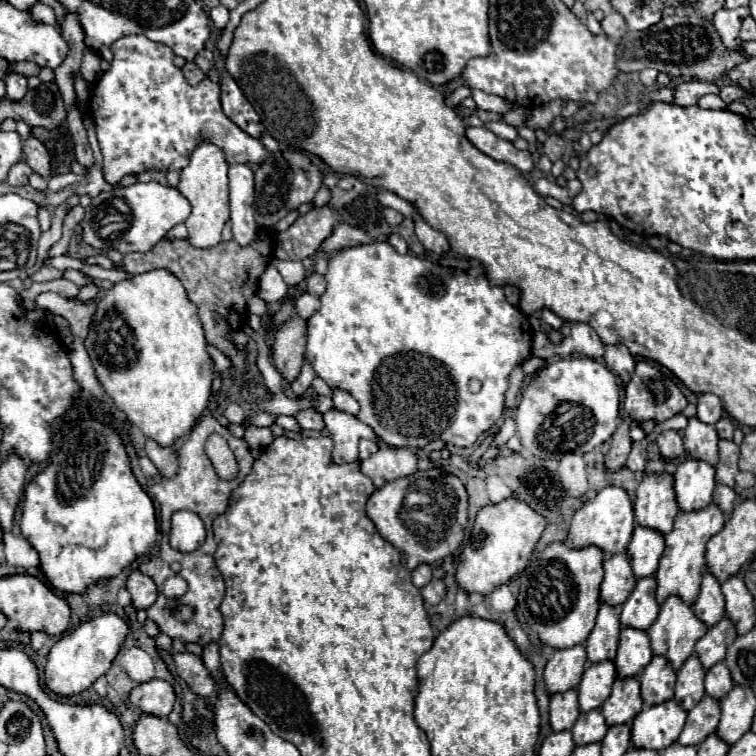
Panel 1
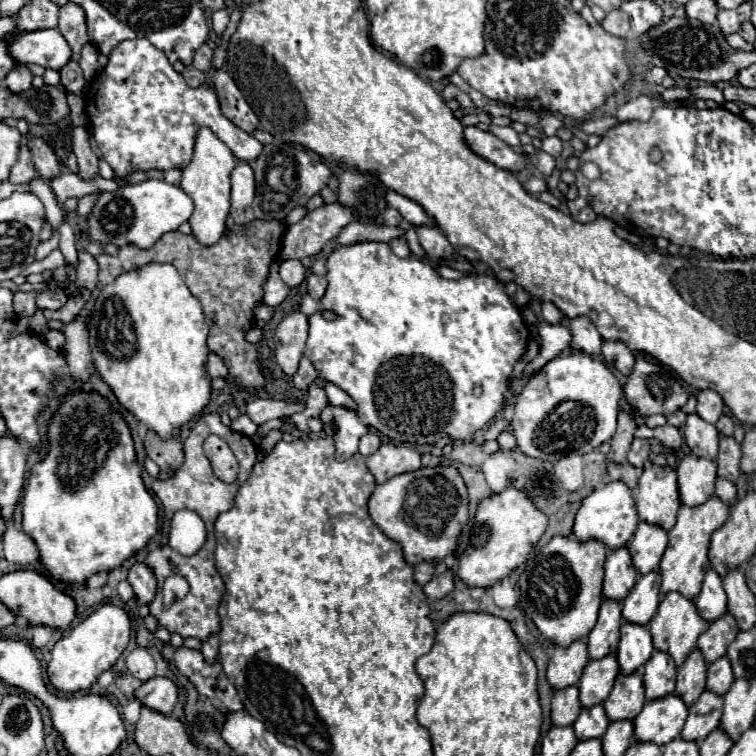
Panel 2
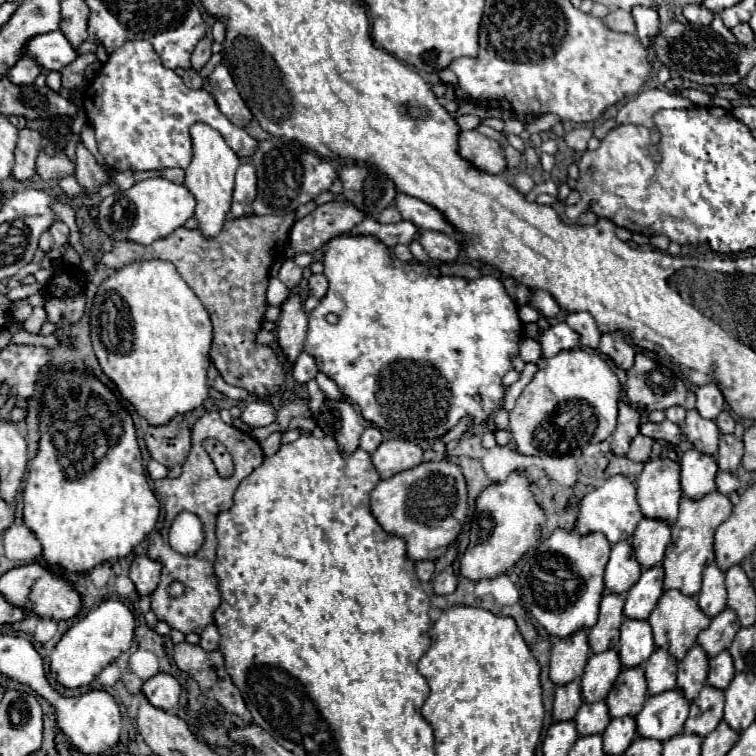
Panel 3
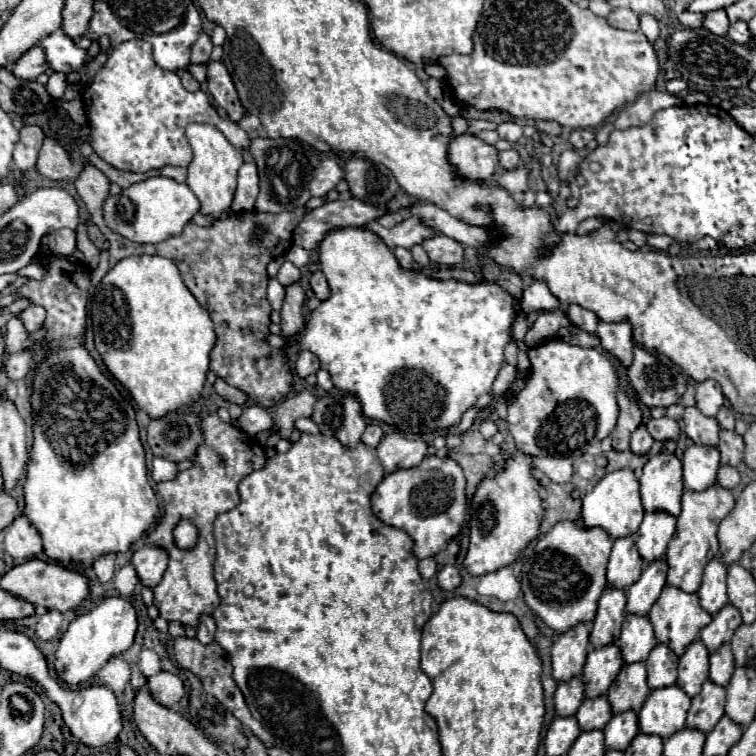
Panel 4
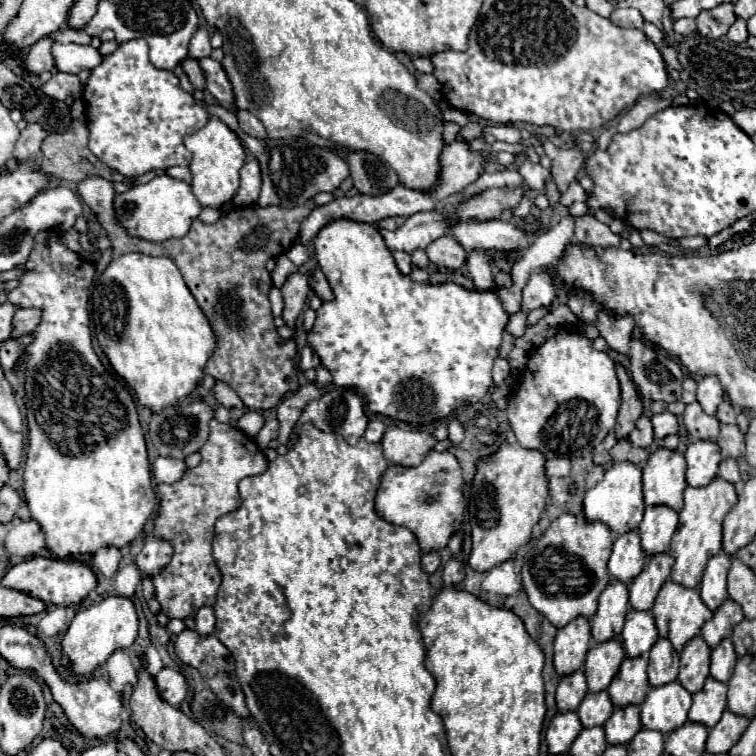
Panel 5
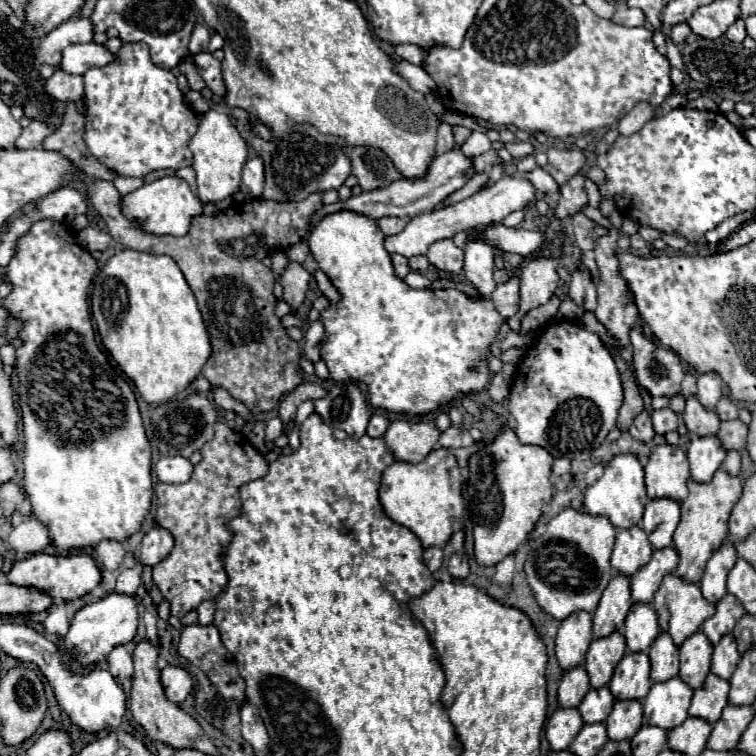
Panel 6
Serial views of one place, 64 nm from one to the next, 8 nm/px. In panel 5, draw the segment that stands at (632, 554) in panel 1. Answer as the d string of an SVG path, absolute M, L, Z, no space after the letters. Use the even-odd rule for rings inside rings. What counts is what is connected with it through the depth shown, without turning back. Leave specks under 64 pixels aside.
M648 506L644 520L638 526L640 544L646 556L666 552L670 538L678 528L678 514L668 506Z

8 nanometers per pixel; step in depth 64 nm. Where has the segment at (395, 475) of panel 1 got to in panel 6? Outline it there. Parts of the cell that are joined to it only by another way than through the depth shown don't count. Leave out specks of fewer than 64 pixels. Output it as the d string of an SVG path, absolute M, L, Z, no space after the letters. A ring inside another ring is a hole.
M394 420L384 434L386 448L392 456L408 464L422 462L436 448L438 438L440 432L422 420Z

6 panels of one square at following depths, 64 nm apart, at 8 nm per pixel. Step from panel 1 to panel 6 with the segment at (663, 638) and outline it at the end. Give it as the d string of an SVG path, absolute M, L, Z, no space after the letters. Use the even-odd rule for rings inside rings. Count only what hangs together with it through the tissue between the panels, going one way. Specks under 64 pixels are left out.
M670 574L670 576L666 576L662 580L662 584L660 584L660 588L658 588L656 596L654 596L654 604L652 606L654 606L656 614L658 614L660 630L668 632L672 636L672 640L674 640L676 646L680 646L694 632L698 632L700 626L702 626L702 622L716 612L714 604L710 604L710 602L704 600L698 584L690 584L690 582L678 578L674 574Z

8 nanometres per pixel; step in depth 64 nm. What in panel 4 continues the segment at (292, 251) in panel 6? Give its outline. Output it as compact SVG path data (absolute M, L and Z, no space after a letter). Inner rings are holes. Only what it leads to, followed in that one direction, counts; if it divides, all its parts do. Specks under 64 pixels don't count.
M292 246L292 248L286 252L286 260L290 260L292 264L296 264L298 268L302 268L302 266L308 264L310 254L308 254L304 248L300 248L300 246Z

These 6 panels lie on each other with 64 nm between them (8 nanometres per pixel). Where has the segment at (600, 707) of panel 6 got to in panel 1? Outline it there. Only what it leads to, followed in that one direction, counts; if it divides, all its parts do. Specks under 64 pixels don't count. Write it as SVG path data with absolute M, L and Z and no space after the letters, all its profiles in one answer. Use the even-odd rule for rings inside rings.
M600 710L582 712L572 728L572 738L574 738L576 746L584 746L584 744L600 742L604 738L606 730L608 730L608 726L606 726Z

